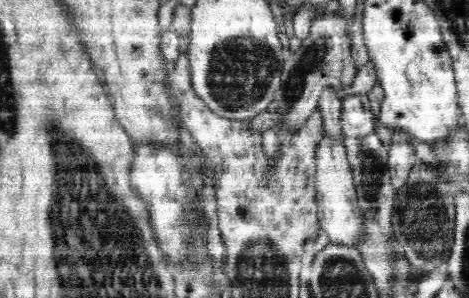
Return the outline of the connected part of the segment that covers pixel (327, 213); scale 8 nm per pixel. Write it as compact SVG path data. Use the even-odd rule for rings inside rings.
M325 132L322 134L322 139L319 142L317 173L315 173L318 221L321 228L327 232L332 244L356 248L364 228L362 228L362 214L356 201L356 190L344 140L329 137Z

